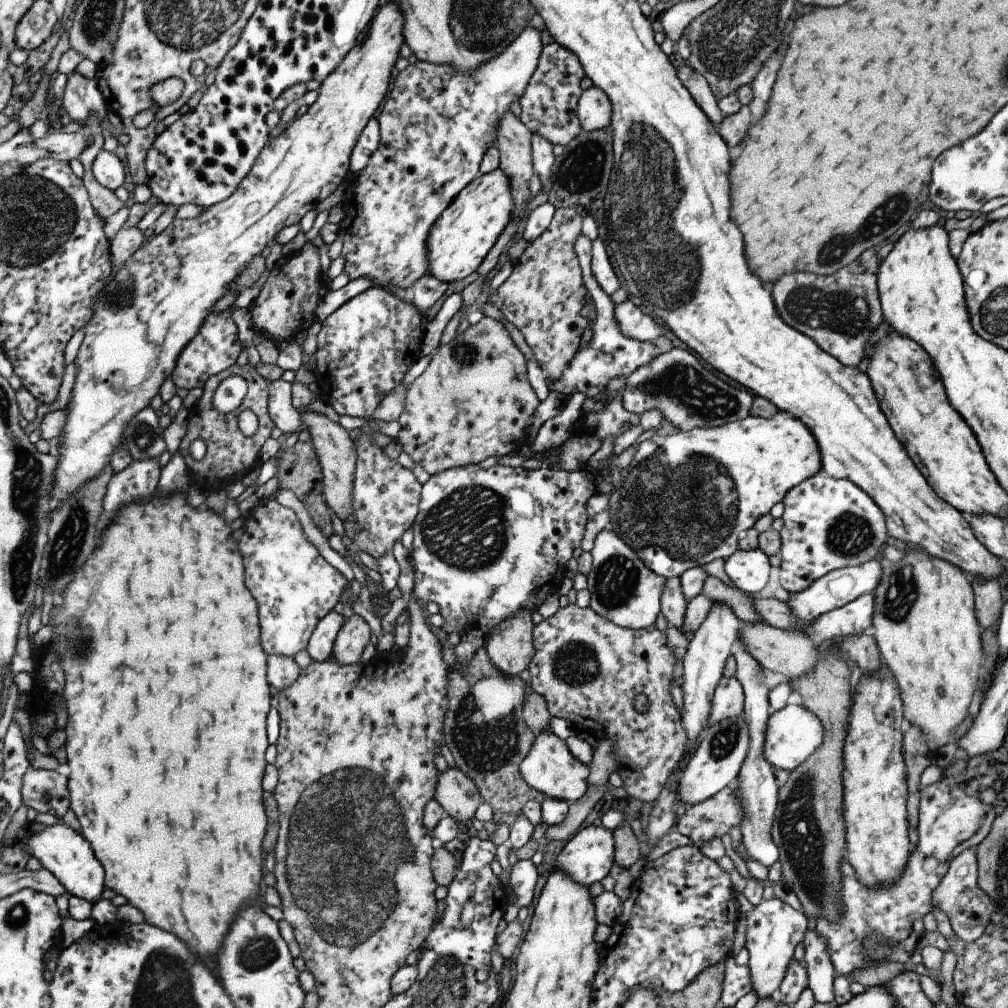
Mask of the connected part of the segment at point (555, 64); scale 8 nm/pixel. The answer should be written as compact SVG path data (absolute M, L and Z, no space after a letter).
M556 43L543 46L537 65L535 66L535 71L518 100L519 106L521 107L518 120L531 134L539 134L539 136L545 138L549 144L561 145L562 147L566 146L580 132L578 120L575 116L575 106L577 105L579 96L582 94L579 83L583 78L583 68L581 68L577 56L575 56L573 52L565 50L563 46L559 46L559 44Z

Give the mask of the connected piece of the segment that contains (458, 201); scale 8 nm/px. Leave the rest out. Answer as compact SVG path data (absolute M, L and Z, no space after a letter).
M498 167L487 174L477 175L448 204L437 221L429 226L425 240L427 275L449 284L476 272L489 248L495 244L499 234L510 222L513 202L507 180L509 178L505 178L503 170L499 170Z

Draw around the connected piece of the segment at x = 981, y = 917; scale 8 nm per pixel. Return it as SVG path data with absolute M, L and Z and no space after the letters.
M970 847L950 860L947 871L942 876L939 885L933 888L931 895L930 907L939 908L945 912L953 933L961 941L975 941L991 924L990 916L994 906L976 885L976 854L975 849Z

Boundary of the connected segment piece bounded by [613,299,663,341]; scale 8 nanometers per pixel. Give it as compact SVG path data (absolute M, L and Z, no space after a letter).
M629 300L615 305L615 320L619 324L621 334L635 338L639 341L651 341L663 336L663 328L653 322L647 314L643 314L637 306L633 306Z

